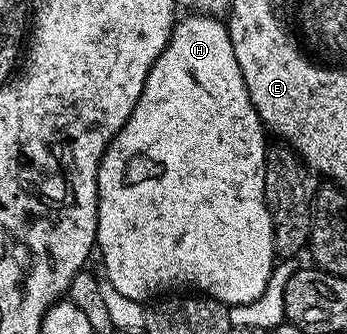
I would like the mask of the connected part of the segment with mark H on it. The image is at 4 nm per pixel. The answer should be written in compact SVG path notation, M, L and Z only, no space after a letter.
M219 17L187 18L191 19L180 18L170 31L169 41L161 57L153 61L149 77L143 79L141 97L136 99L129 121L125 121L125 125L120 127L117 134L111 136L111 144L103 149L103 156L95 172L97 255L103 258L105 276L124 297L147 301L152 297L162 296L166 287L179 286L183 287L179 289L194 289L227 307L245 305L249 301L257 301L257 297L265 293L265 285L269 285L269 277L277 262L273 221L265 201L265 157L269 139L265 134L263 122L259 120L257 109L253 109L253 101L245 89L245 77L241 77L241 65L237 65L233 41L229 41L226 22Z

